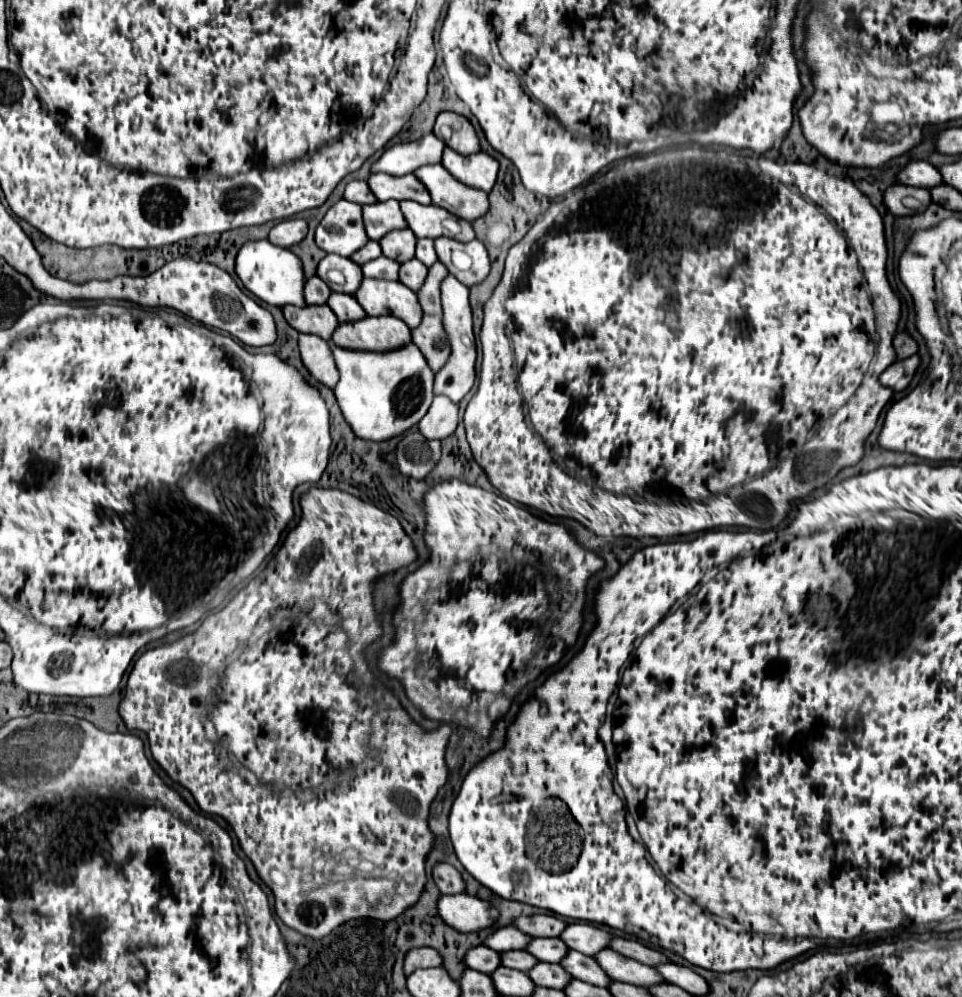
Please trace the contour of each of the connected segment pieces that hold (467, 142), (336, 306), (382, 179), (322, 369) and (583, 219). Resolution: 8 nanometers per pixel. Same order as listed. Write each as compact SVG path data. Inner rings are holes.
M444 111L438 115L436 119L436 129L434 133L440 137L440 127L442 125L448 125L452 129L452 137L446 139L446 145L462 155L470 155L470 153L476 153L480 151L480 143L478 143L478 135L476 135L476 129L472 127L472 123L458 115L458 113L450 113L450 111Z
M330 293L328 307L336 313L336 317L340 319L340 323L344 323L344 321L356 321L356 319L366 317L364 309L358 305L358 301L352 295Z
M374 173L372 177L368 177L368 185L378 201L412 199L412 201L418 201L422 205L432 203L428 189L414 175L392 177L386 173Z
M304 333L298 337L298 345L300 345L302 363L310 371L310 375L322 385L332 389L338 383L338 371L332 353L328 349L328 343L316 335Z
M684 147L672 149L662 153L650 153L642 157L628 159L626 163L610 169L604 175L592 179L586 187L576 189L580 193L568 193L564 201L552 205L548 213L536 221L530 231L524 235L520 243L516 243L506 259L502 281L498 283L494 295L484 305L484 325L480 331L482 341L482 369L480 369L480 383L476 395L470 399L464 415L464 427L468 435L468 443L472 449L474 459L486 471L490 483L506 497L530 507L536 507L554 517L572 517L580 521L584 527L594 531L596 535L608 537L672 537L672 535L690 535L698 531L710 531L718 527L748 527L768 531L778 527L794 499L802 499L810 495L810 491L826 485L842 467L856 465L864 453L864 441L876 427L878 415L882 407L892 397L892 389L886 389L878 383L878 375L894 363L894 349L892 337L896 331L896 323L900 317L900 299L892 293L890 283L886 279L886 241L884 241L884 225L880 213L874 209L868 197L864 197L854 185L836 179L812 165L804 163L790 163L778 165L776 163L776 177L774 173L768 175L758 165L758 157L740 157L736 153L720 153L704 147Z

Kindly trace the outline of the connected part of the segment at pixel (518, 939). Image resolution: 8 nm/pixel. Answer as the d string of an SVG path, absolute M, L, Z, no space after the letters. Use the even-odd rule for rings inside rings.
M508 925L492 931L486 939L484 945L494 949L494 951L510 951L510 949L524 949L532 937L522 933L520 929Z

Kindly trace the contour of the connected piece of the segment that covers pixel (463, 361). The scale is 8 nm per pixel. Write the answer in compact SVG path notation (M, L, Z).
M454 275L444 277L440 291L442 291L442 311L444 311L442 325L444 325L444 331L448 335L452 353L450 353L444 369L440 369L436 373L434 395L446 395L454 403L460 403L476 381L476 369L474 369L474 365L476 365L476 345L474 345L474 333L472 333L472 309L470 309L470 303L468 303L468 287L462 285Z

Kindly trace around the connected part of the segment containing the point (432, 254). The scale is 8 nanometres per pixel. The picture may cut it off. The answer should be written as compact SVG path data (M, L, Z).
M418 239L418 243L416 243L416 259L420 259L426 267L430 267L438 259L432 239Z

